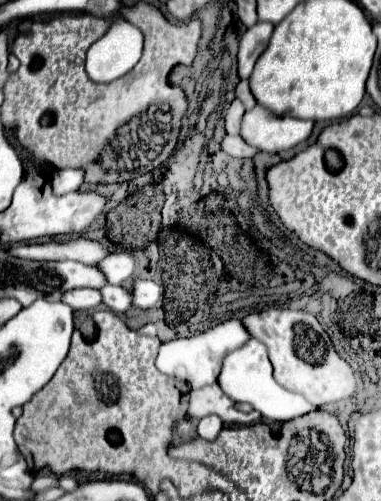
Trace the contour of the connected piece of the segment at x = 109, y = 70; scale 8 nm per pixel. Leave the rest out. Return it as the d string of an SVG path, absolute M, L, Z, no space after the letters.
M114 17L108 35L100 37L86 55L86 73L96 83L110 83L126 75L142 55L142 33L128 21Z

